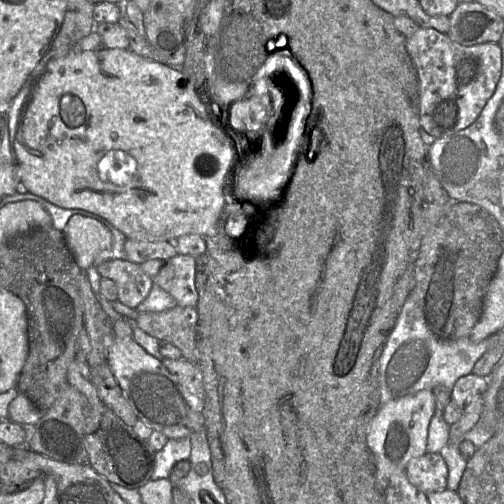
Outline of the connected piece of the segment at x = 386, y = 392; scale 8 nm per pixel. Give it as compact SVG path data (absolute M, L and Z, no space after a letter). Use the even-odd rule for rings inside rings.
M412 294L404 302L391 330L379 361L379 389L381 405L416 394L425 389L443 386L452 392L457 380L471 374L477 361L489 349L494 334L480 342L469 338L442 342L431 332L425 314Z

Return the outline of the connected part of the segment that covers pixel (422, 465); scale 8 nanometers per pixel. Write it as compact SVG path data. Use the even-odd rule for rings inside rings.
M429 453L411 459L406 467L409 481L425 494L447 488L448 467L441 453Z

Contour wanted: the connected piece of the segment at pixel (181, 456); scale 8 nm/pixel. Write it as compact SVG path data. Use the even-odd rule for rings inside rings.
M190 437L168 439L165 446L156 452L155 466L151 480L168 478L174 465L180 460L189 459L191 455Z

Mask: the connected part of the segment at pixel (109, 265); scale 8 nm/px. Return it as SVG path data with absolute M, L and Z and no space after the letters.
M112 259L96 267L102 278L113 280L117 286L117 300L130 308L137 306L149 295L153 279L140 265L125 259Z

